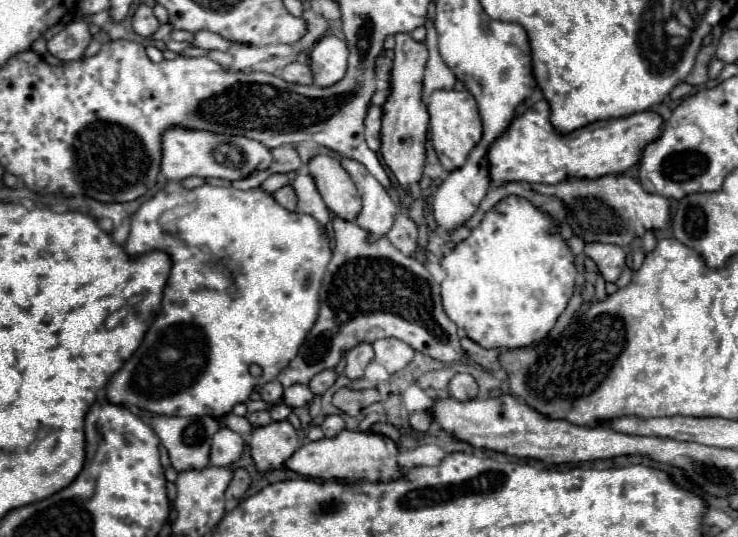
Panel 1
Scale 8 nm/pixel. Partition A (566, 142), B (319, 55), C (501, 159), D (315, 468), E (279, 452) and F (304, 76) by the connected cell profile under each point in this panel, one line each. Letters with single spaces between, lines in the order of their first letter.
A C
B
D
E
F

